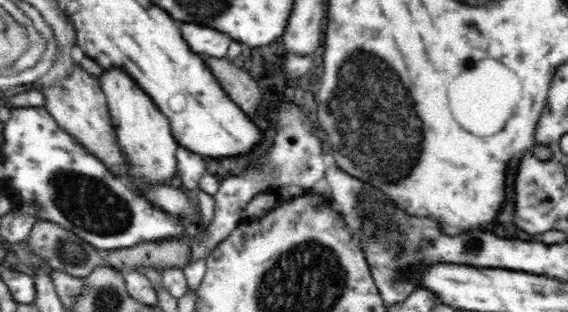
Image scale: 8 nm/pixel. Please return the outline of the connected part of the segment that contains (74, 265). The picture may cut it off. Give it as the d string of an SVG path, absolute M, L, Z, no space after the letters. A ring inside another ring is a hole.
M36 220L28 236L28 246L36 256L46 261L50 268L66 272L72 276L85 278L97 266L104 264L104 249L93 247L88 240L80 238L75 232L66 230L52 221Z

